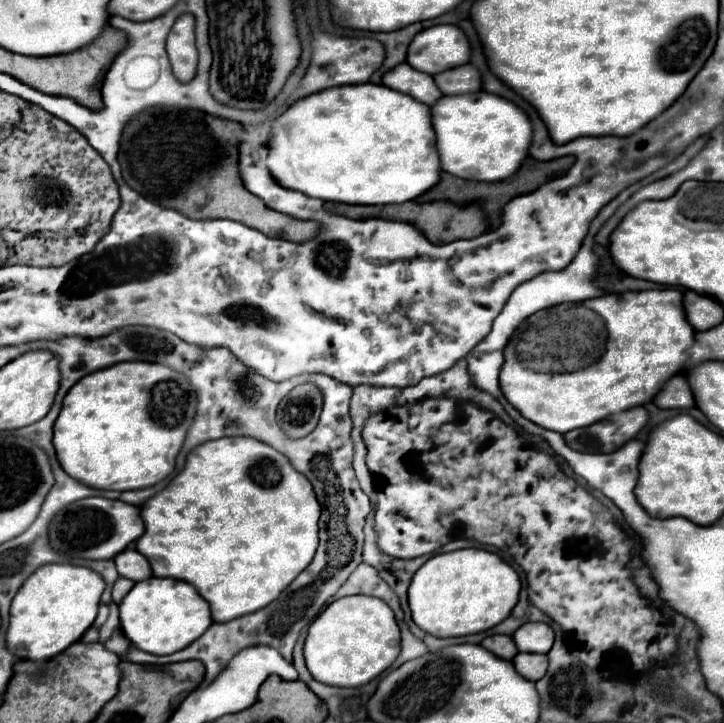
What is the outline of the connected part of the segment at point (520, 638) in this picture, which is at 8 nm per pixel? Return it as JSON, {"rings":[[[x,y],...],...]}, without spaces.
{"rings":[[[526,622],[512,634],[520,652],[548,654],[554,644],[554,630],[544,622]]]}

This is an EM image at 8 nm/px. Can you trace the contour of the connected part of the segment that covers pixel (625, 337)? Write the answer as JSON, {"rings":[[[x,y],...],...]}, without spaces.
{"rings":[[[680,290],[622,292],[606,294],[598,300],[552,306],[536,312],[520,326],[520,352],[514,342],[506,348],[500,388],[506,400],[520,410],[524,418],[548,430],[566,434],[616,412],[652,402],[660,388],[686,368],[694,344],[696,332],[686,318],[684,294]]]}

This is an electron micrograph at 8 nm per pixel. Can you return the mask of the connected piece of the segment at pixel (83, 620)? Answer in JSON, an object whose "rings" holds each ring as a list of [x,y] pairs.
{"rings":[[[74,564],[40,566],[14,596],[10,606],[10,628],[6,634],[8,650],[22,660],[48,660],[78,642],[92,626],[106,582],[98,572]]]}

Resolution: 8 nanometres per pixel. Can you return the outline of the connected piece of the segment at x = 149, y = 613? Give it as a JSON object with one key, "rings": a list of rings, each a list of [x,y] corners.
{"rings":[[[150,578],[136,582],[120,604],[120,628],[128,640],[148,654],[174,654],[202,636],[212,624],[208,602],[196,588],[182,580]]]}

